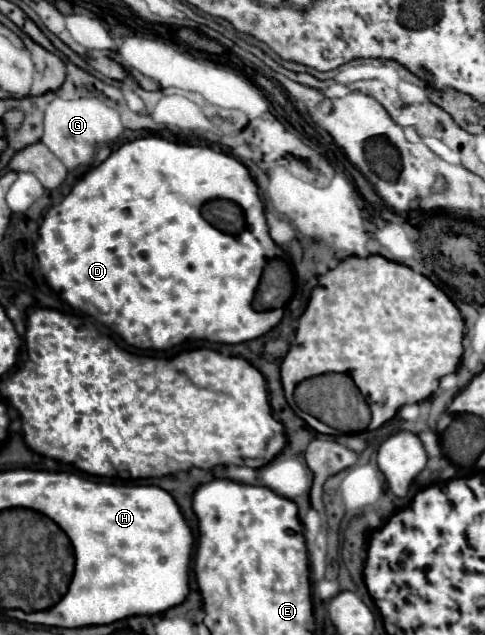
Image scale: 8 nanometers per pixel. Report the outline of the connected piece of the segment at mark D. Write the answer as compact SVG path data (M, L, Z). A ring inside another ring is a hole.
M151 134L139 140L133 140L133 142L127 142L123 144L119 150L115 150L103 164L99 164L97 168L93 168L85 175L83 175L75 186L71 190L71 194L57 206L49 208L45 218L43 218L43 224L39 228L39 240L35 244L35 256L39 260L39 266L41 272L46 281L49 282L49 286L69 306L73 306L75 310L79 312L85 312L85 314L91 314L88 318L92 318L92 323L96 323L96 329L98 329L98 320L107 324L111 330L113 330L113 324L115 324L115 332L131 346L135 348L141 348L141 350L171 350L179 344L183 344L185 340L209 340L209 342L221 342L221 344L239 344L239 342L247 342L247 340L253 340L253 338L259 338L263 336L267 330L271 330L273 326L277 326L277 322L281 320L283 316L283 310L269 310L269 312L255 312L251 302L253 302L253 292L259 284L259 278L261 278L261 272L263 272L263 266L267 260L279 256L281 250L275 246L275 242L271 240L269 232L267 232L267 221L265 217L264 204L261 204L259 200L259 194L257 194L257 186L253 182L253 178L249 176L247 168L227 156L227 154L221 154L221 152L215 152L211 148L201 148L199 145L186 145L181 143L169 142L160 136ZM215 198L222 198L237 202L243 212L245 212L245 222L247 222L247 232L239 234L237 238L235 236L227 236L227 234L221 234L219 230L215 230L203 216L201 216L201 206L209 200Z

